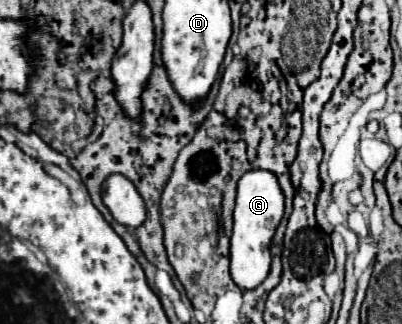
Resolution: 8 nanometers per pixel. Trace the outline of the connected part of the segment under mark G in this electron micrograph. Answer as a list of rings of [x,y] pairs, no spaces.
[[[251,169],[237,185],[237,205],[235,205],[235,225],[231,235],[231,277],[241,289],[255,289],[263,283],[269,273],[269,245],[275,229],[285,213],[285,195],[279,187],[279,179],[273,171]]]

